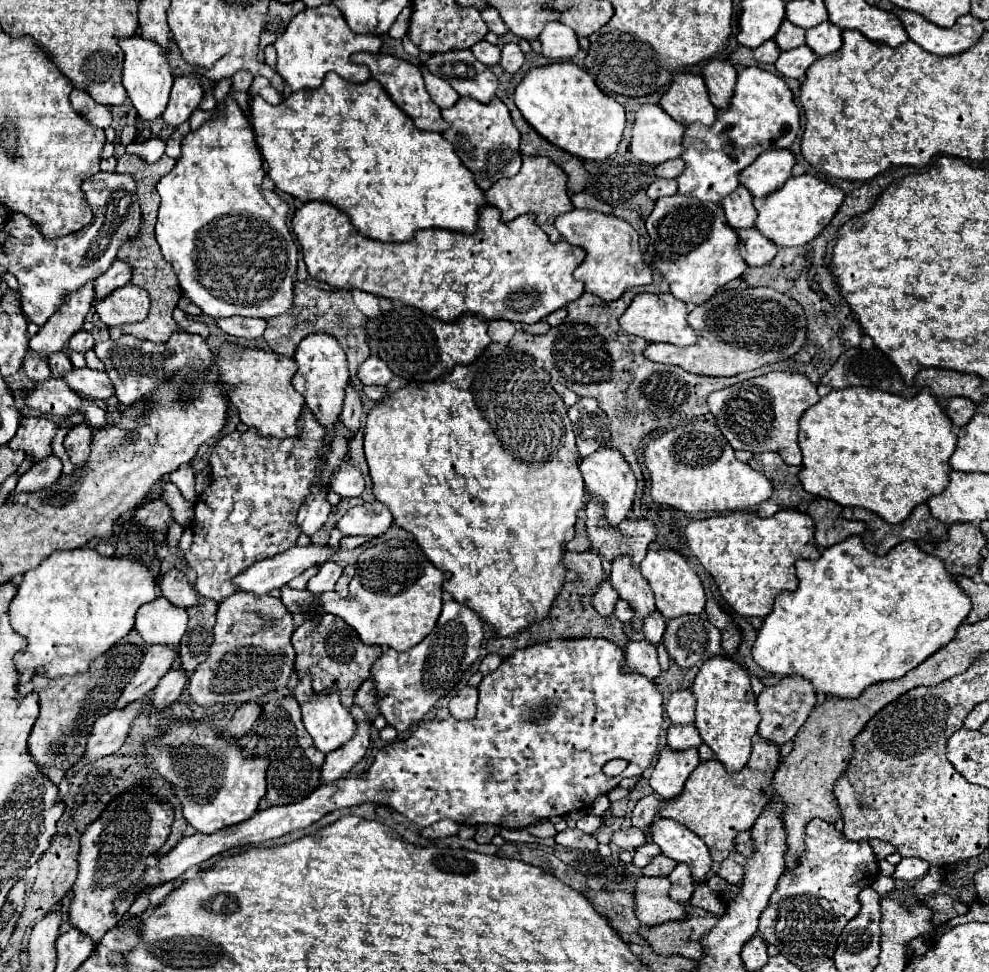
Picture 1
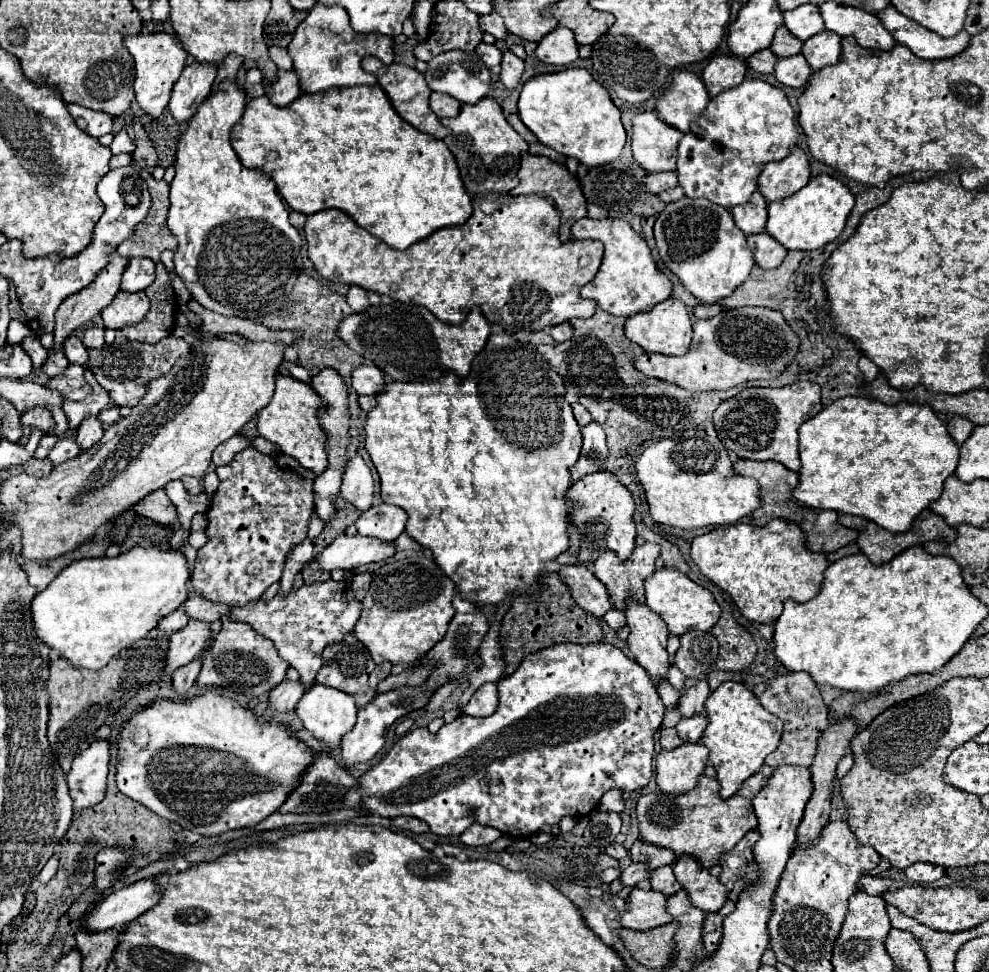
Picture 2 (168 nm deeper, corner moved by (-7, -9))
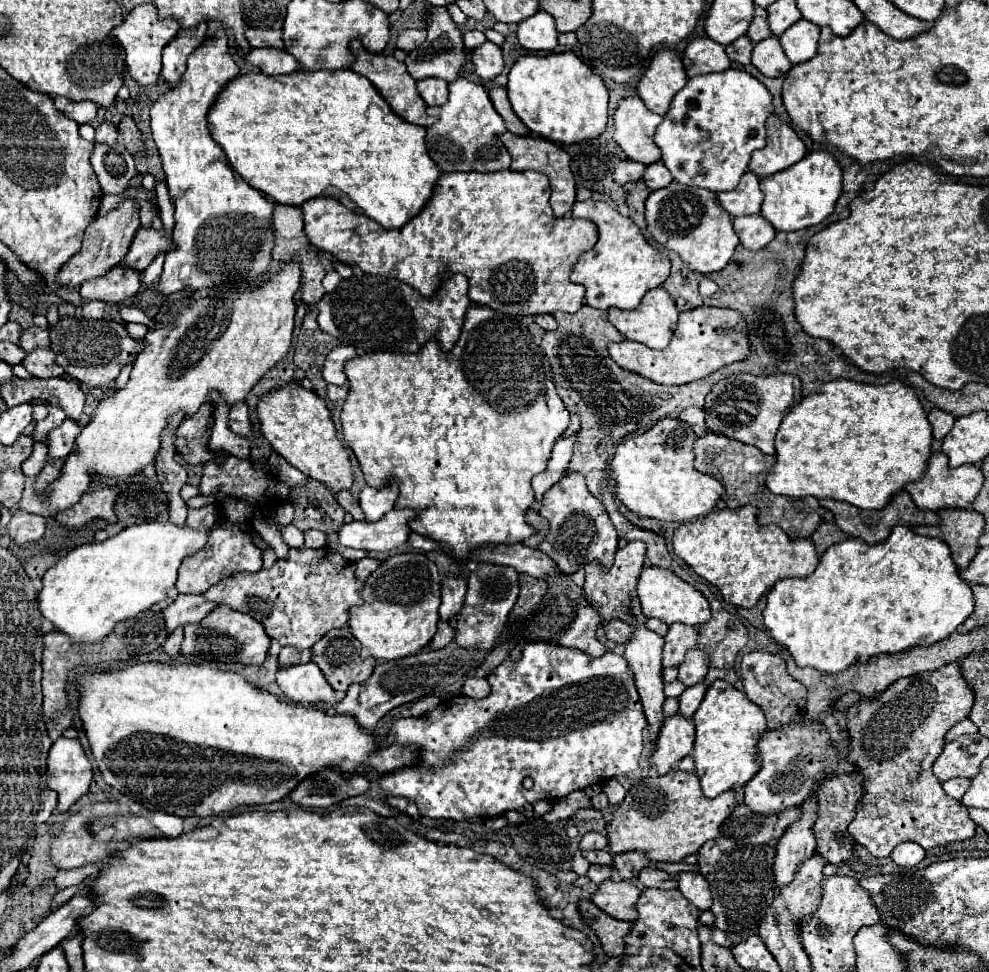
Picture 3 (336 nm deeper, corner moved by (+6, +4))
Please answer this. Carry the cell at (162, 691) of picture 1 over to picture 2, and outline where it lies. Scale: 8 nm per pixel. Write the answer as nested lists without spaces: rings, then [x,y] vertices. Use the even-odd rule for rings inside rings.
[[[194,658],[190,664],[178,668],[172,676],[174,680],[174,690],[180,694],[180,696],[186,696],[188,688],[194,684],[198,672],[200,672],[200,666],[202,666],[202,658]]]

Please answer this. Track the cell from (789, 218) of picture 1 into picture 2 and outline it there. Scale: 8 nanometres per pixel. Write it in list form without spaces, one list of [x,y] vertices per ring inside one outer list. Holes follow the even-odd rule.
[[[818,174],[796,194],[768,204],[766,232],[788,250],[816,250],[842,234],[852,208],[854,194],[848,186],[828,174]]]

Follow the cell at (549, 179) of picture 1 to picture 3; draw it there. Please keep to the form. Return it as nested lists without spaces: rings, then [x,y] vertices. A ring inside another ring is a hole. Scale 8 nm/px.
[[[505,131],[501,137],[501,143],[507,147],[507,151],[511,153],[511,169],[513,171],[539,171],[543,175],[549,177],[549,185],[551,185],[551,203],[553,203],[553,213],[555,217],[565,217],[567,213],[571,213],[571,207],[575,203],[575,179],[571,173],[571,157],[557,147],[555,143],[547,141],[547,139],[537,139],[537,137],[517,137],[509,131]]]

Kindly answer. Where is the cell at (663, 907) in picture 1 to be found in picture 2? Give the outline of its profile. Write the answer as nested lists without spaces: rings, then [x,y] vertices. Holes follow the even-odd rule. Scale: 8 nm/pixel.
[[[634,888],[628,896],[626,910],[620,916],[620,924],[630,930],[652,930],[664,926],[670,920],[666,912],[666,898],[654,890]]]

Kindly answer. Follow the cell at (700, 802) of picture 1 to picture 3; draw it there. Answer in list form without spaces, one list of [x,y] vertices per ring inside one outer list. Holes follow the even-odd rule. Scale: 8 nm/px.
[[[671,769],[663,777],[645,777],[627,791],[623,803],[619,803],[619,807],[613,813],[613,821],[607,825],[609,851],[615,855],[631,849],[643,849],[653,861],[683,861],[687,855],[697,853],[705,841],[711,841],[719,835],[721,823],[733,813],[735,807],[737,797],[733,789],[721,793],[715,799],[707,799],[701,791],[699,777],[695,773]]]

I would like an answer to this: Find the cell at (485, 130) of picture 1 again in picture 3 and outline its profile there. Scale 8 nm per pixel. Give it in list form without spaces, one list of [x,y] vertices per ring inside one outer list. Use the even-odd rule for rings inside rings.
[[[457,79],[449,85],[449,101],[441,107],[427,107],[427,113],[437,121],[427,127],[427,151],[443,173],[451,171],[503,171],[509,169],[511,157],[501,145],[499,135],[507,131],[503,119],[493,109],[485,87],[467,79]]]

